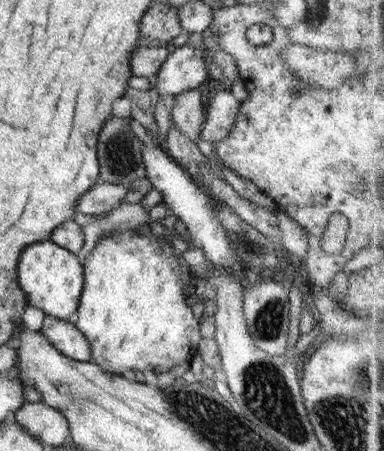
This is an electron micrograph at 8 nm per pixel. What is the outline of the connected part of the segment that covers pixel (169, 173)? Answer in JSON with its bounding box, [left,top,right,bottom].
[133,124,242,272]

